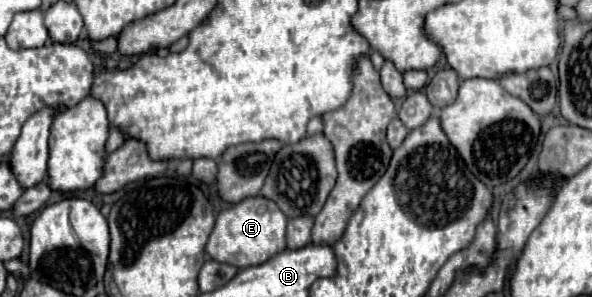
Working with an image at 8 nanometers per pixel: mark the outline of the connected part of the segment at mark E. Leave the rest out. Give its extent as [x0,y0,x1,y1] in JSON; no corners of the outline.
[206,196,288,268]

